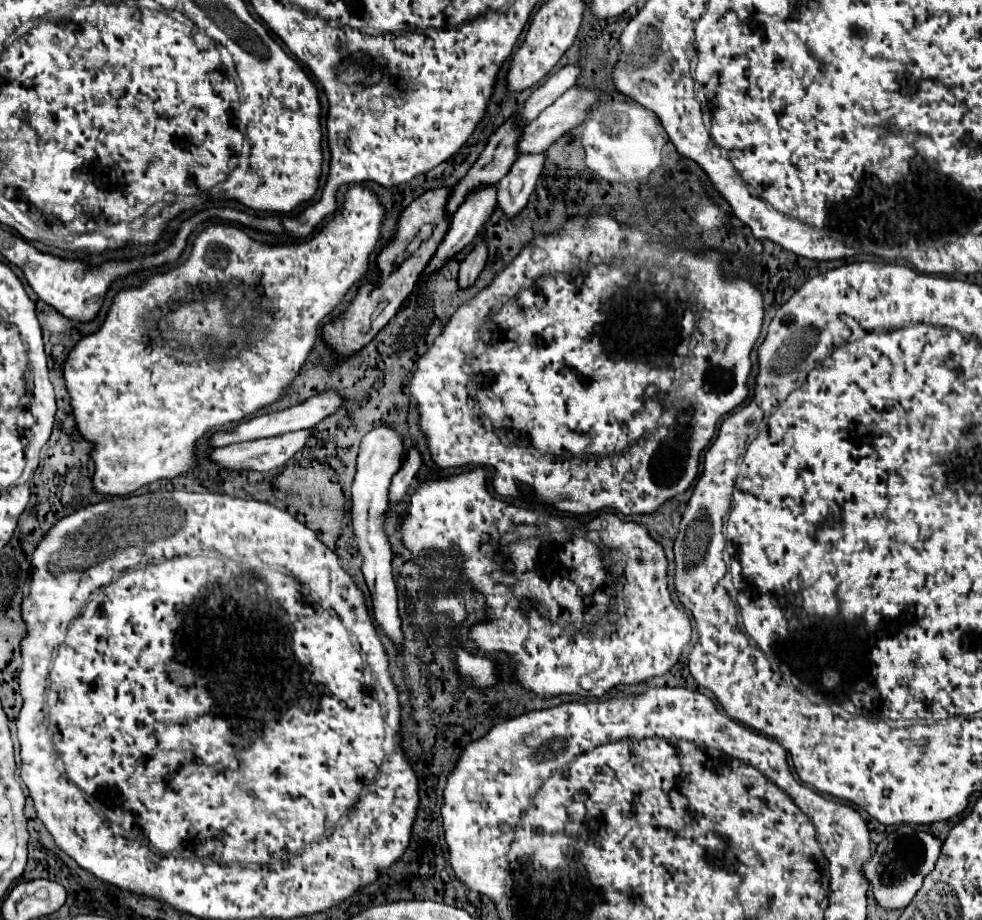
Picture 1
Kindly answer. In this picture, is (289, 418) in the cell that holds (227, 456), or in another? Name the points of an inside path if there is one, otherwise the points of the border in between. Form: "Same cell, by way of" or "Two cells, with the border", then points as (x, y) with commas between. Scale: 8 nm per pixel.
Two cells, with the border (215, 448), (227, 447), (228, 445), (261, 438), (277, 437), (284, 433), (291, 433), (292, 431), (302, 429), (311, 430)

